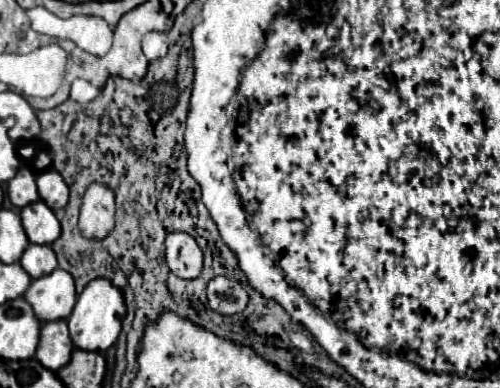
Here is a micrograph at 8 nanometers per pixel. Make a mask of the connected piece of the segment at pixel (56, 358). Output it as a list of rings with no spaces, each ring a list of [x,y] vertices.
[[[59,319],[59,321],[43,323],[39,349],[35,355],[41,361],[41,365],[51,371],[59,371],[63,365],[67,365],[71,353],[73,353],[73,341],[69,337],[67,321]]]

